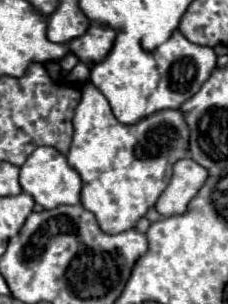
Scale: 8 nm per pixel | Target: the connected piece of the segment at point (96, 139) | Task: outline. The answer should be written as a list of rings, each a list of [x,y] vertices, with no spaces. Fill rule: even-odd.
[[[90,82],[82,86],[82,100],[72,122],[74,138],[66,160],[82,178],[82,206],[96,216],[100,230],[106,234],[134,228],[166,188],[170,164],[190,158],[188,128],[180,110],[162,110],[134,126],[126,126],[116,120],[104,94]]]

